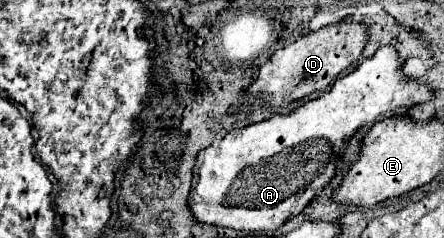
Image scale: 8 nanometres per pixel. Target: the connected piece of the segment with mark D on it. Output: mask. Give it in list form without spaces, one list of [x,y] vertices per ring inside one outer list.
[[[343,20],[339,24],[331,24],[321,30],[309,32],[301,36],[297,42],[277,50],[261,66],[257,80],[251,84],[249,90],[253,94],[263,94],[273,106],[303,98],[315,90],[325,90],[335,78],[339,78],[361,56],[365,42],[367,42],[365,26],[351,20]]]

